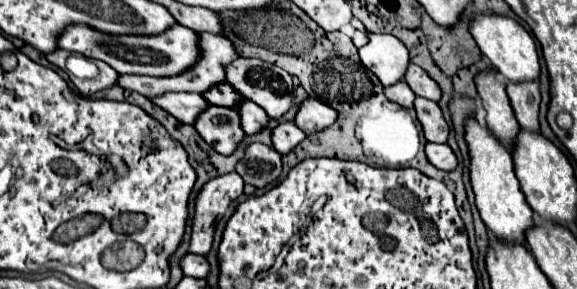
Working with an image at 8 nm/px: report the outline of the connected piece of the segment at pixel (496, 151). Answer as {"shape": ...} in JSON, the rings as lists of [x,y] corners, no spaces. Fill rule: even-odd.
{"shape":[[[473,115],[465,119],[465,141],[469,147],[469,179],[475,193],[475,205],[481,213],[483,223],[501,241],[525,243],[525,231],[533,227],[533,211],[529,209],[525,195],[521,193],[519,181],[513,171],[511,151]]]}

